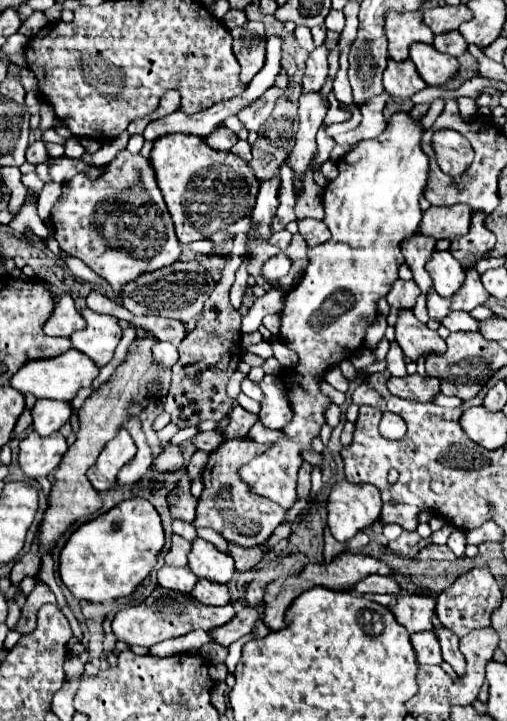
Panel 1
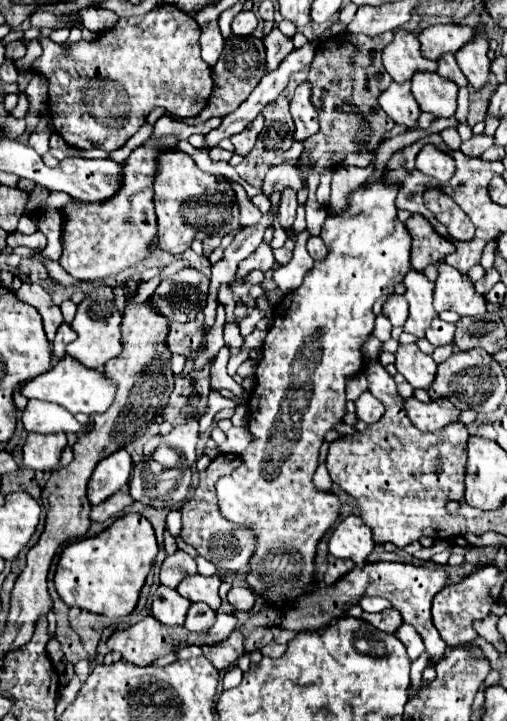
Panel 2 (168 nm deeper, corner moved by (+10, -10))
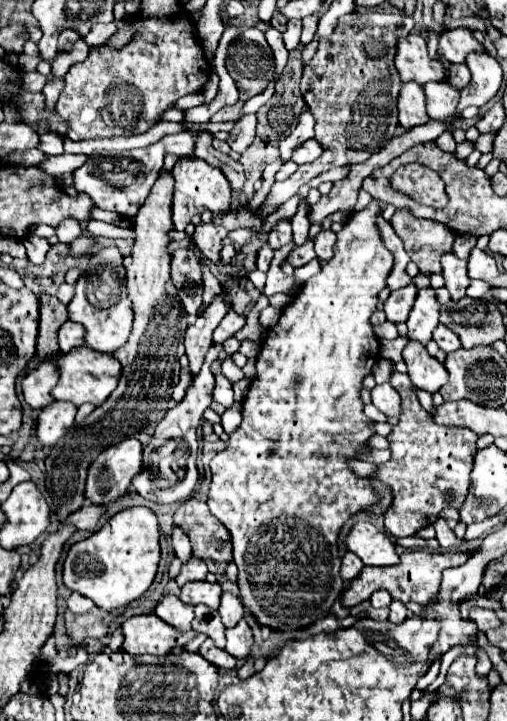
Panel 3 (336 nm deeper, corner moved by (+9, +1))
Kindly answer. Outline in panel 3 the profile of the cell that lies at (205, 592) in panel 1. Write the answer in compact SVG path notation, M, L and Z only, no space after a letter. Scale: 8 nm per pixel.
M197 605L195 607L193 629L199 631L199 633L205 633L209 639L213 639L215 647L225 649L225 627L221 623L219 611L207 609L207 605Z

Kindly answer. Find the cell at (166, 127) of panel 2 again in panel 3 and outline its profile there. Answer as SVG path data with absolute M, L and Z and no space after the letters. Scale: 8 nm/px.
M237 101L231 107L223 107L219 113L215 113L211 117L211 121L239 121L241 119L241 109L243 109L243 101Z

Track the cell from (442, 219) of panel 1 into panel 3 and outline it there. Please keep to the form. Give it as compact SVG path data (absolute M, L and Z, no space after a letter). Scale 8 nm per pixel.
M395 211L391 225L421 273L441 273L439 257L451 251L455 239L455 233L447 225L429 219L415 219L405 211Z

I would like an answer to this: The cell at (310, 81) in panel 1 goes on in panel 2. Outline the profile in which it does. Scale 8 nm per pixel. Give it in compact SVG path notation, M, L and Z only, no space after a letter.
M304 80L296 88L296 94L290 102L290 114L292 114L294 126L296 126L296 130L294 130L296 140L306 140L308 136L318 132L318 128L320 128L316 110L310 102L310 96L312 96L310 92L312 92L312 84L310 84L310 80Z

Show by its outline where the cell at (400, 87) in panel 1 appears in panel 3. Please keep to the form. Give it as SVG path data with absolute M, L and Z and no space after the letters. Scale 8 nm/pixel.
M403 85L399 93L399 125L403 129L411 129L429 121L425 111L425 93L419 85Z

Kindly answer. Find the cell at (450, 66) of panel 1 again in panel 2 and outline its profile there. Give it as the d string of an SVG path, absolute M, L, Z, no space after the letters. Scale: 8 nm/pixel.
M416 72L412 76L412 94L424 112L444 118L454 116L456 112L458 86L438 72Z

